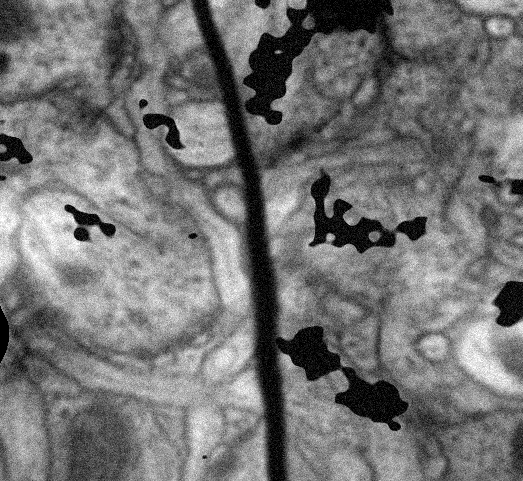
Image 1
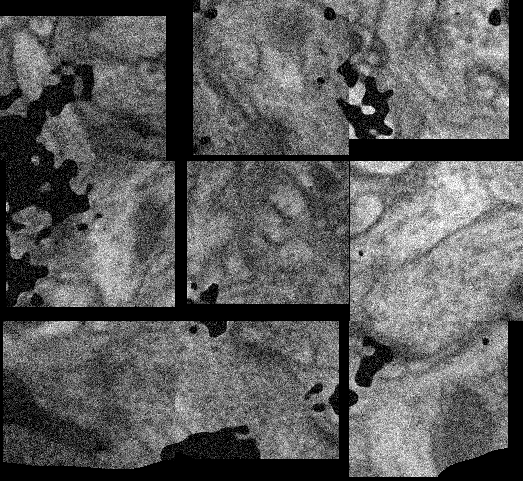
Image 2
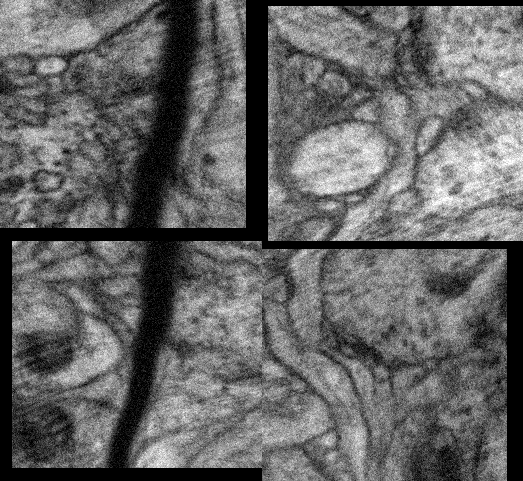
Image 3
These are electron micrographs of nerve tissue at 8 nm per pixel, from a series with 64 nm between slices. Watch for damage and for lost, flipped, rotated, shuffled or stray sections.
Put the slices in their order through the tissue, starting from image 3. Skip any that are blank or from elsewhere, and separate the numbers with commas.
3, 1, 2

